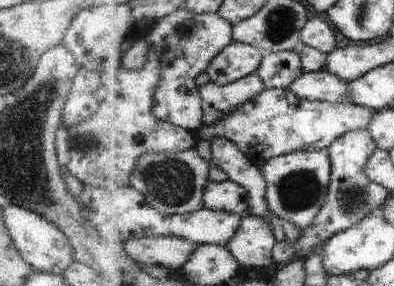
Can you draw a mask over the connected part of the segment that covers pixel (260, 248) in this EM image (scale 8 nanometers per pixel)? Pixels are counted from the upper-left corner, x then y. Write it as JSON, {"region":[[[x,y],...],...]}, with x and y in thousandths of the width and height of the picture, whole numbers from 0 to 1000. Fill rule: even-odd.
{"region":[[[627,745],[612,797],[576,857],[619,941],[635,934],[685,934],[701,906],[695,874],[706,836],[680,766]]]}

